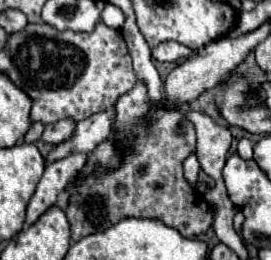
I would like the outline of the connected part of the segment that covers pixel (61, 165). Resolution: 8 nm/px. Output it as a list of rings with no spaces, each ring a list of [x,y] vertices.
[[[73,153],[61,161],[49,163],[45,167],[45,173],[41,181],[37,183],[37,189],[27,205],[27,219],[25,225],[33,225],[49,207],[57,203],[57,195],[73,181],[73,177],[83,169],[87,161],[85,153]]]

